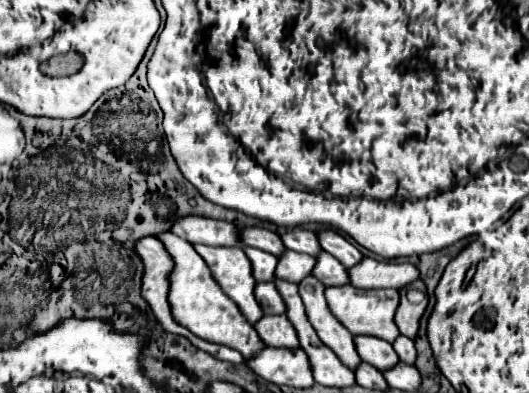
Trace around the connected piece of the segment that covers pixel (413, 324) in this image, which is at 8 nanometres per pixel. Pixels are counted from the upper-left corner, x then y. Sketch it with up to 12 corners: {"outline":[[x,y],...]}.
{"outline":[[400,291],[394,323],[402,335],[414,339],[428,301],[418,305]]}

